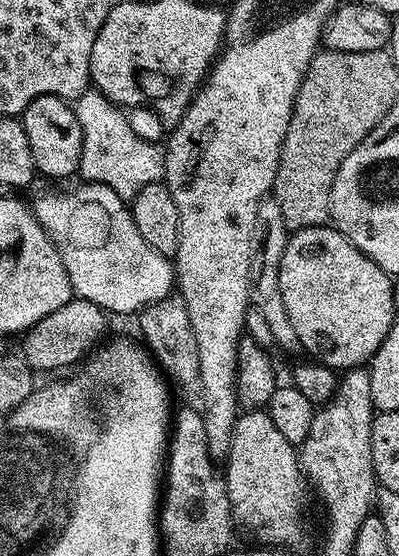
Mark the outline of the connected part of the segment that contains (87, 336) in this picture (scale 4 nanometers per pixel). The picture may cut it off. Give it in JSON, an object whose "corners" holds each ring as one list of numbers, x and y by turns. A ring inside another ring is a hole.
{"corners":[[74,297,66,301,62,309,54,309,54,313,42,317,42,321,38,321,33,327,23,332,22,357,36,373,54,371,58,367,68,367,71,363,79,364,85,356,95,351,101,340,105,338,103,335,108,331,108,319,110,320,109,312,94,305,94,301]]}

